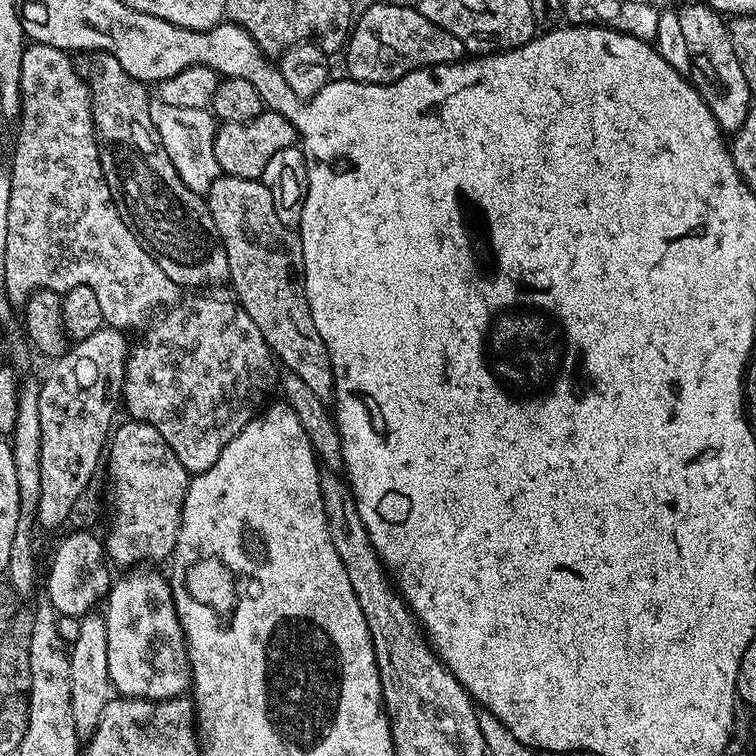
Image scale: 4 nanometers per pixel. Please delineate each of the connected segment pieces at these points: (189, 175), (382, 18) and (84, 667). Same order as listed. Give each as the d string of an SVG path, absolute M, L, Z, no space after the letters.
M156 98L150 106L150 122L154 122L154 130L158 130L158 138L170 162L174 162L174 170L178 170L178 178L182 178L190 190L206 194L222 174L218 157L214 154L214 138L218 127L216 117L208 108L189 110L183 106L169 106L167 102Z
M390 2L376 4L361 16L359 13L346 41L347 52L347 75L364 84L390 84L419 68L454 64L463 61L466 56L464 44L454 38L454 34L427 20L415 7L403 8Z
M91 610L80 618L78 638L70 645L68 653L74 724L76 732L82 738L87 738L97 728L102 712L112 699L114 692L109 678L109 638L106 636L106 624L101 613Z

